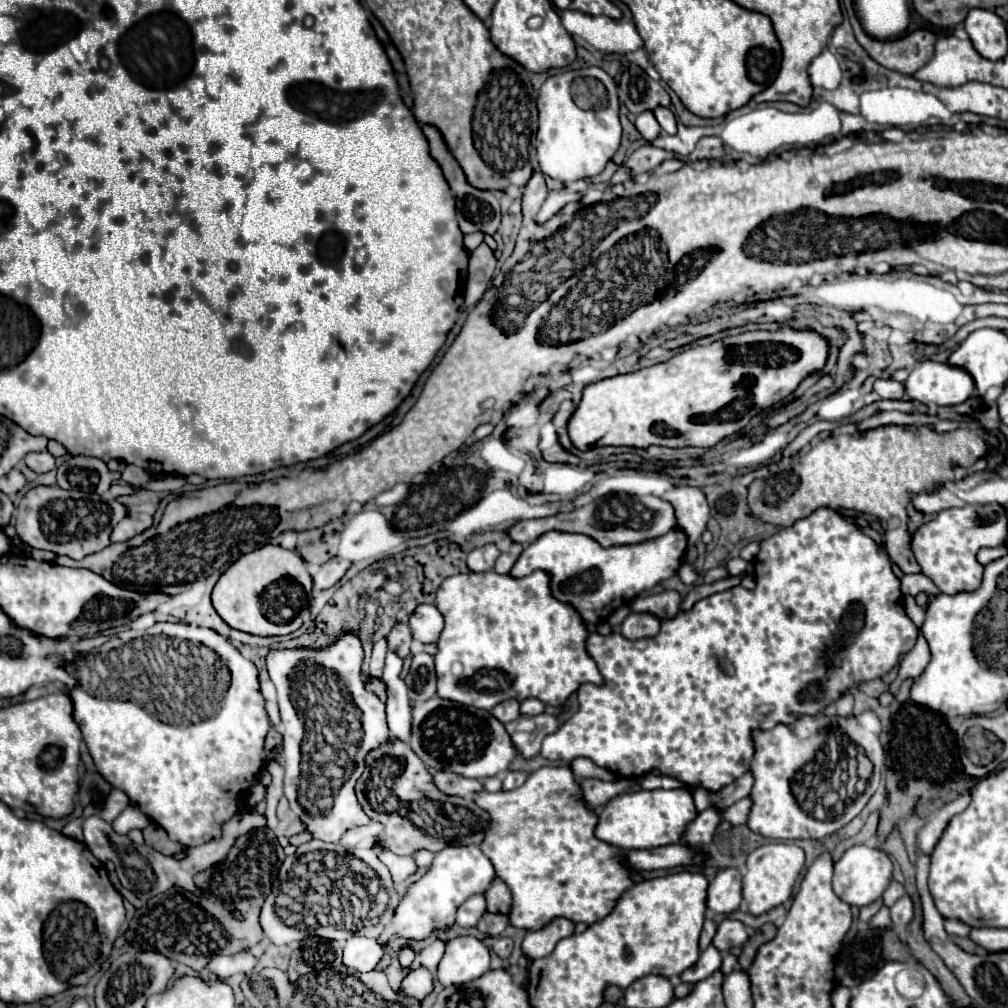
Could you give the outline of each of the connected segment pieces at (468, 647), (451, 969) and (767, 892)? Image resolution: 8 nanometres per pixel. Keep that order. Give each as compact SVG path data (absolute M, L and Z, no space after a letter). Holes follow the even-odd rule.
M495 570L479 574L477 572L455 574L449 576L437 590L435 606L445 618L445 628L437 640L439 652L433 656L439 698L483 710L491 710L495 704L509 698L525 700L531 696L539 698L543 704L561 706L569 698L569 694L579 688L579 684L583 682L603 684L603 678L595 668L595 662L591 660L591 656L587 656L585 650L587 630L583 620L575 616L575 608L567 608L567 604L559 604L559 600L551 596L545 572L533 572L531 576L525 578L501 576ZM483 668L503 672L509 684L501 684L493 690L477 690L473 684L469 684L469 680Z
M461 936L447 942L445 956L437 968L437 980L443 986L467 984L489 970L489 950L475 936Z
M773 842L759 846L747 856L747 872L743 876L743 898L749 902L749 912L753 916L765 914L775 906L781 906L791 898L793 884L805 864L805 852L795 844Z

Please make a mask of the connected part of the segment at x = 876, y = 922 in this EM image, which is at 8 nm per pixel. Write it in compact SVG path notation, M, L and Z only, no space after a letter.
M883 906L883 908L871 918L871 926L873 926L873 928L887 928L887 926L891 926L891 918L889 918L887 906Z

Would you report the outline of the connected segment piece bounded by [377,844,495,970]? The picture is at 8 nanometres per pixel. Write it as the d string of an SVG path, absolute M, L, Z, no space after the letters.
M469 844L469 846L451 846L435 854L435 860L431 868L417 880L413 882L405 896L401 898L393 920L385 926L385 930L379 934L377 942L383 948L383 958L379 960L377 968L383 970L391 964L391 954L387 950L387 944L391 938L405 938L407 942L411 940L425 940L437 930L449 930L455 924L455 912L457 908L473 894L483 894L489 884L495 878L495 868L491 860L481 852L479 846Z

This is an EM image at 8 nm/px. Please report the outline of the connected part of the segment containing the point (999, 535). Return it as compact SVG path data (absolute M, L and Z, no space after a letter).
M965 504L963 508L943 510L935 516L935 520L921 524L917 528L917 532L913 532L913 536L911 536L911 548L913 548L913 554L915 554L923 574L931 576L931 580L935 580L935 584L941 592L959 594L959 592L973 592L981 586L983 566L975 558L979 548L1001 546L1005 542L1005 538L1007 538L1007 512L1001 504Z

